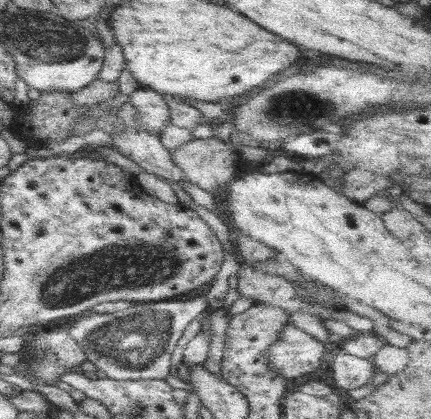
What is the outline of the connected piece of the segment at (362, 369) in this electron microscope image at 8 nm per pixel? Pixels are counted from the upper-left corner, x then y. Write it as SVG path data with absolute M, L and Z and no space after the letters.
M339 350L332 353L327 366L329 370L332 369L335 387L346 391L371 384L373 372L377 368L369 359L358 358Z

